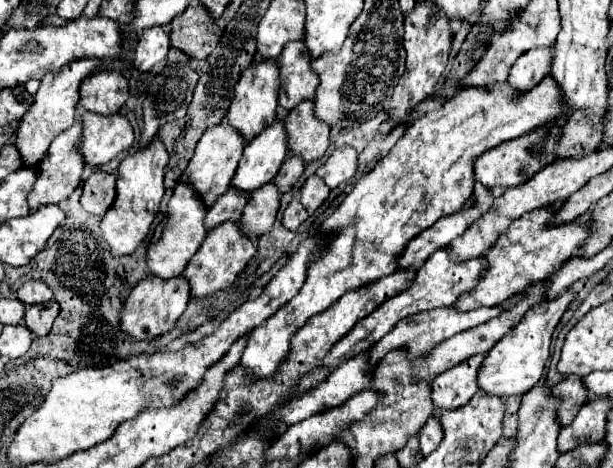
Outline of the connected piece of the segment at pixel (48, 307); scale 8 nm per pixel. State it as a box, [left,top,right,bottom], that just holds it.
[24,299,60,337]

